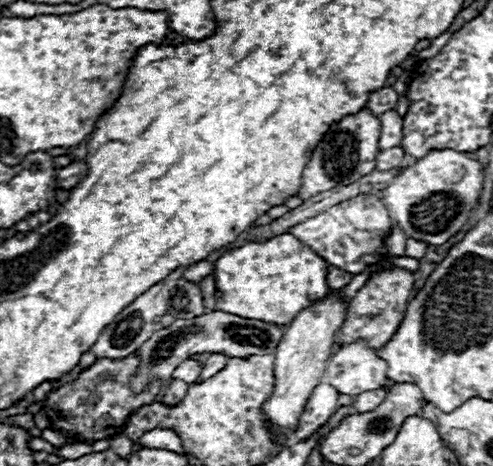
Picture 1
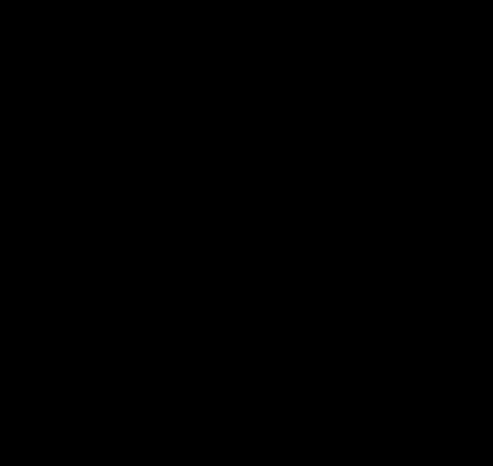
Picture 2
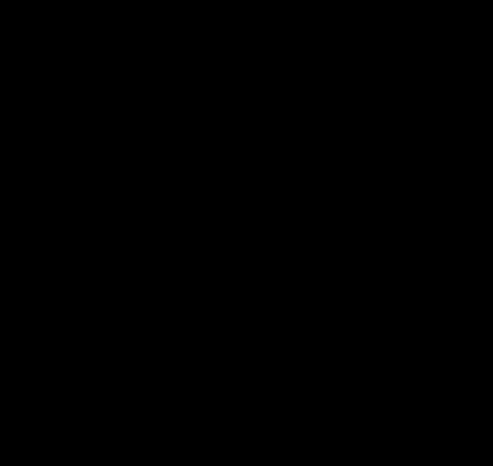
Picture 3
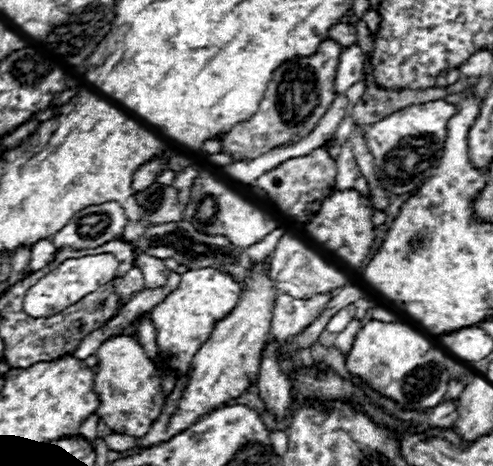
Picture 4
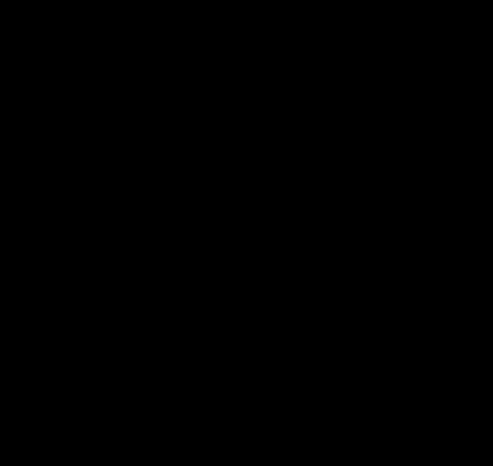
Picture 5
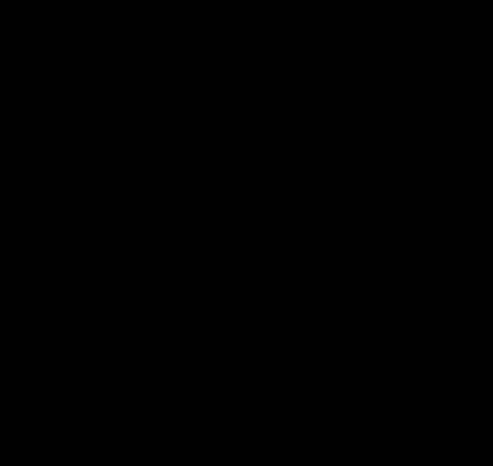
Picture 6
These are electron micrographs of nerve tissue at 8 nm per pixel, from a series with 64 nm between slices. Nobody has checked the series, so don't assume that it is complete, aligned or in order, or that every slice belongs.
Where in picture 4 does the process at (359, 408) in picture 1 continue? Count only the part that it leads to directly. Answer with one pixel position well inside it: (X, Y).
(339, 322)

